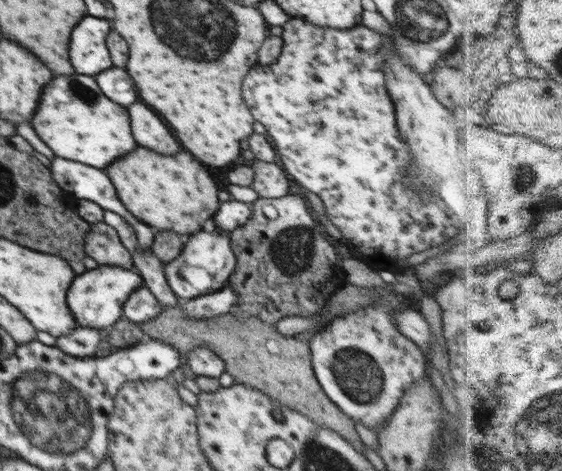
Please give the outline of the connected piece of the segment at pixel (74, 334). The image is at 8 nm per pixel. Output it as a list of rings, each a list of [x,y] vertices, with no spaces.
[[[78,327],[62,337],[57,337],[55,346],[72,357],[83,358],[96,355],[95,351],[101,340],[98,329]]]

